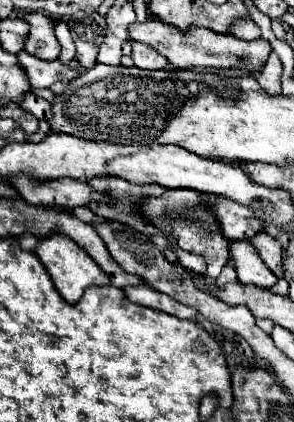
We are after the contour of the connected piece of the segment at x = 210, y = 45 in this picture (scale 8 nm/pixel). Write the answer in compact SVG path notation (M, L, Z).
M149 16L145 22L133 22L129 26L129 38L137 40L137 42L145 42L149 46L155 46L155 50L159 50L167 58L167 62L171 62L173 66L177 66L181 70L187 70L191 66L213 66L213 68L241 66L241 68L261 70L267 60L267 54L271 52L271 44L263 38L259 38L255 42L243 42L229 34L215 34L215 32L199 28L199 26L181 30L157 16Z

